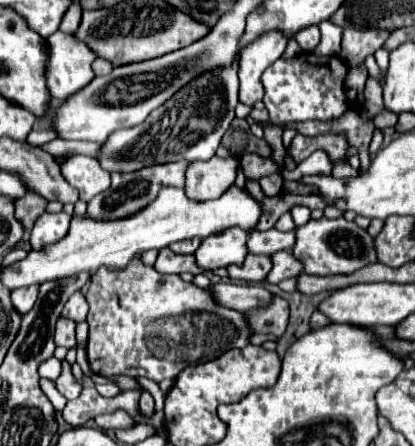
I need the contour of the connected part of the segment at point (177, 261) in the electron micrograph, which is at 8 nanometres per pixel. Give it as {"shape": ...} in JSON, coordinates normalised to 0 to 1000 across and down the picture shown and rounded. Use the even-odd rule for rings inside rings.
{"shape":[[[407,554],[383,563],[373,603],[383,612],[465,612],[465,617],[484,612],[465,572],[431,572],[431,567],[417,567]]]}

